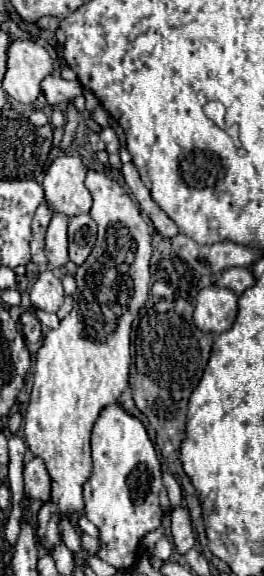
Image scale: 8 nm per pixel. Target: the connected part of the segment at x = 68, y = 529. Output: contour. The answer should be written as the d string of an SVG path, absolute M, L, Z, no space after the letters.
M66 518L66 522L58 522L60 524L60 530L62 530L62 540L64 544L72 550L72 552L78 552L80 550L80 538L78 538L78 532L76 528L72 526L72 522Z

